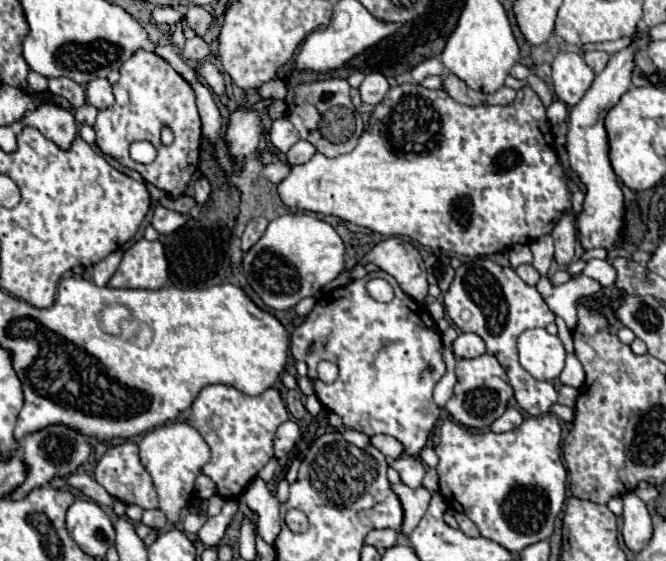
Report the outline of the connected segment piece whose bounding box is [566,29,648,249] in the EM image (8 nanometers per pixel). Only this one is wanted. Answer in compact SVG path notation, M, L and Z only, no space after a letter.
M636 29L636 41L614 53L602 73L596 75L594 83L586 91L586 95L580 99L578 105L572 107L568 117L568 135L566 135L566 151L568 151L568 163L572 171L578 175L578 179L584 183L584 203L582 213L576 219L578 225L578 239L584 249L604 247L604 249L616 249L616 245L622 241L624 233L624 193L620 187L620 181L610 165L610 145L608 145L608 133L604 127L604 117L610 107L614 107L622 93L630 89L630 73L634 63L634 53L638 49L644 49L648 45L646 33L642 29Z

